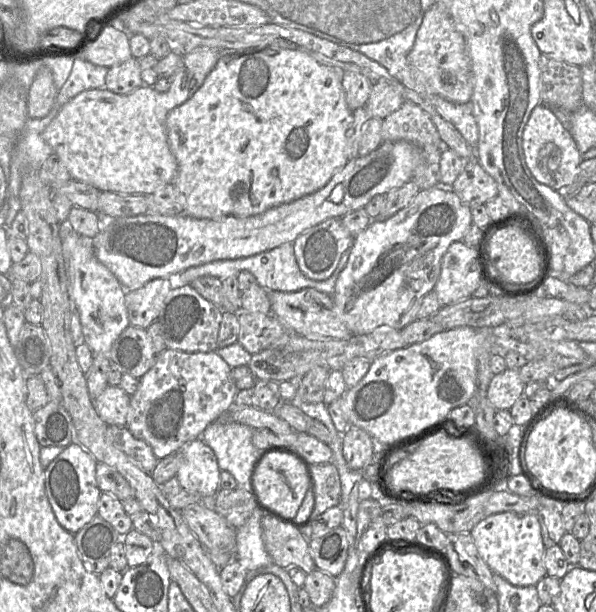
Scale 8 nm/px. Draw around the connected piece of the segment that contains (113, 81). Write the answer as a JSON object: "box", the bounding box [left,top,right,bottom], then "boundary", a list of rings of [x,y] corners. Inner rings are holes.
{"box":[105,57,142,94],"boundary":[[[133,57],[110,67],[105,78],[105,88],[116,94],[130,93],[142,85],[139,59]]]}

